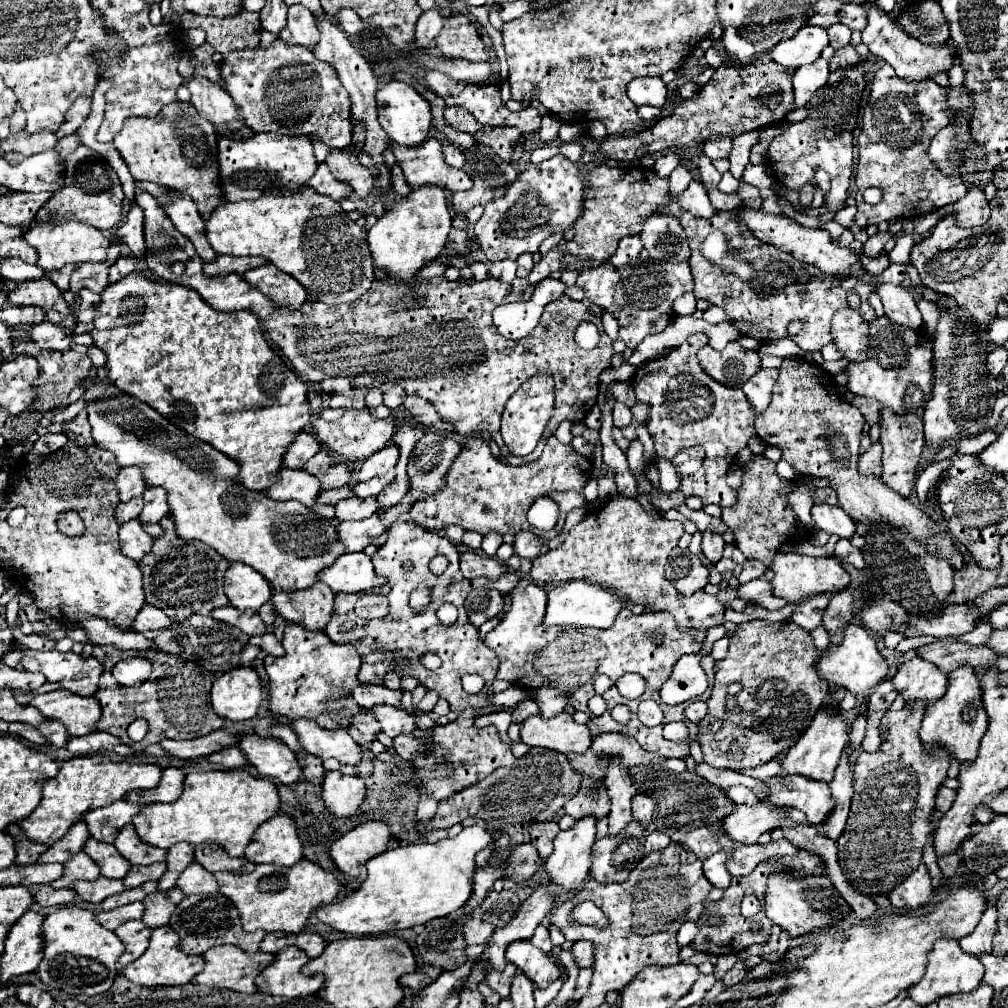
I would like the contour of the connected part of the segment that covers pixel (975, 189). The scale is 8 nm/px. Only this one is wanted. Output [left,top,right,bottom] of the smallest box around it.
[946,186,990,226]

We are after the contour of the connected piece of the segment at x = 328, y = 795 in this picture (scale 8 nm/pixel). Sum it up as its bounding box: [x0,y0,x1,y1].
[322,770,364,816]

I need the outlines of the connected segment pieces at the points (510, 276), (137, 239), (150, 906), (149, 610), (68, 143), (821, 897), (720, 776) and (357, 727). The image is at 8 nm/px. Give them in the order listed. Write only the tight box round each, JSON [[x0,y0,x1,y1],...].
[[490,260,516,282],[116,206,146,258],[142,888,184,928],[132,606,172,638],[56,132,80,158],[764,870,850,936],[696,762,768,802],[346,710,380,746]]

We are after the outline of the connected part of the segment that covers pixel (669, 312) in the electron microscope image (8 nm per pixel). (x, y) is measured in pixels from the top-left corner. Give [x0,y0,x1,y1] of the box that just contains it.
[576,260,694,350]

